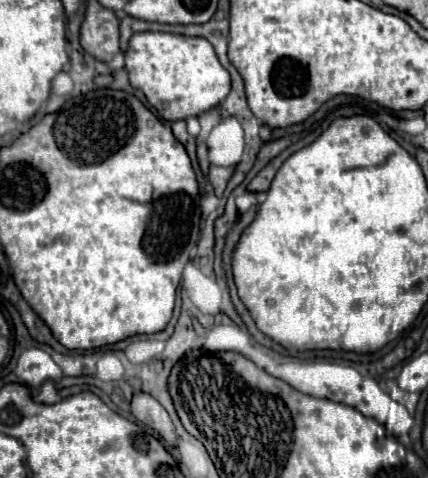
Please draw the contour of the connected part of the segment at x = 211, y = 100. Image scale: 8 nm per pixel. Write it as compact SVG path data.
M134 33L124 53L130 85L140 89L148 103L166 121L178 121L218 107L230 91L230 75L216 59L214 47L202 37L174 33Z

